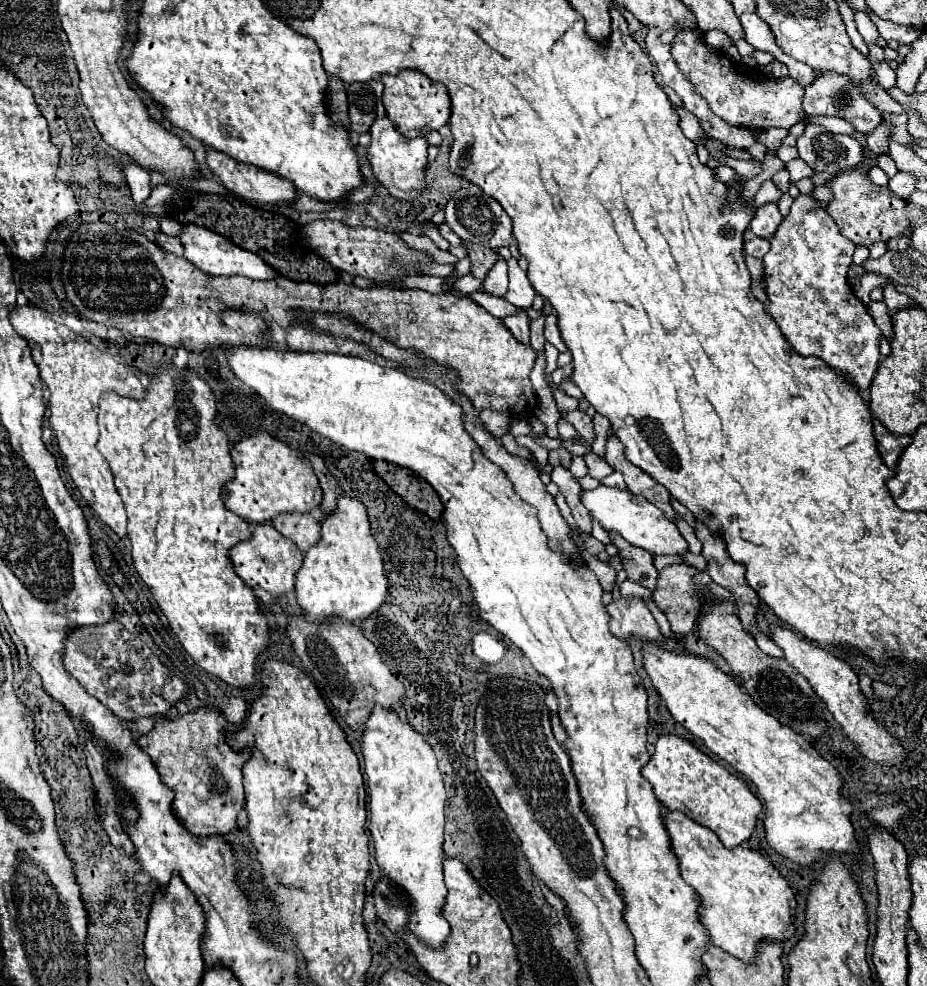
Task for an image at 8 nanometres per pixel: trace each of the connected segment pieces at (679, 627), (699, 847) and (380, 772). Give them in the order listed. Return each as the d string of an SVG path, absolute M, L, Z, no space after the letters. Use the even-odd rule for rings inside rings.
M670 564L658 572L654 602L666 614L672 632L680 636L694 632L698 596L704 594L702 584L692 582L696 572L698 570L688 564Z
M678 810L666 814L664 826L672 852L680 862L682 878L700 894L700 922L704 922L718 948L744 962L752 962L760 940L786 940L794 934L796 900L788 882L770 860L746 846L726 848L712 830Z
M374 706L362 732L362 756L368 776L370 826L380 870L412 898L410 930L428 946L444 946L450 924L440 916L446 900L442 878L446 792L434 750L398 710Z

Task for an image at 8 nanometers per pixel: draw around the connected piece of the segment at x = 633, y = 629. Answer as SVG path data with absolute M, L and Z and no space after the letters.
M620 596L618 600L612 600L606 608L610 614L610 630L614 636L640 636L642 640L652 642L664 640L652 612L640 596Z

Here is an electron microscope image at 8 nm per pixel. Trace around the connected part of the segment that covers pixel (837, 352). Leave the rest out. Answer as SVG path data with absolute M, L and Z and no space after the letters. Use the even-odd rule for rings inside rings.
M800 194L794 200L790 214L782 220L782 226L776 230L770 244L772 244L770 252L762 258L764 282L768 294L768 306L766 306L768 314L774 318L788 344L800 356L818 356L832 370L844 374L848 382L862 394L864 390L870 388L870 382L874 380L878 372L878 364L882 360L878 348L878 340L882 332L874 324L866 306L854 296L854 290L850 288L846 278L856 246L840 234L836 220L826 212L826 208L822 208L818 200L806 194Z

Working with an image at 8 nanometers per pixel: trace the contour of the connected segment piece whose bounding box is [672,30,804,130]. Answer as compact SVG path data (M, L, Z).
M701 31L678 32L672 42L672 56L678 62L680 70L688 78L692 78L696 92L708 100L712 112L728 124L766 130L772 126L790 128L792 124L804 120L802 116L804 88L794 78L786 76L782 80L776 80L764 72L762 74L756 72L756 68L750 68L742 62L732 62L726 54L722 54L714 46L707 46Z

